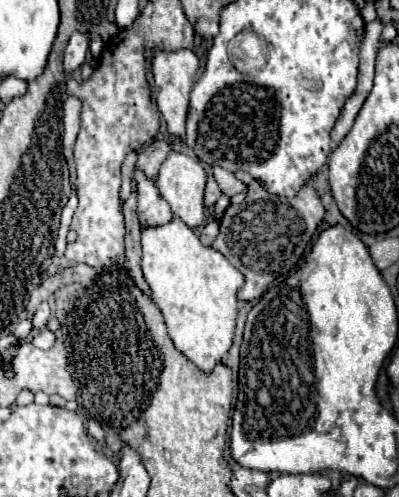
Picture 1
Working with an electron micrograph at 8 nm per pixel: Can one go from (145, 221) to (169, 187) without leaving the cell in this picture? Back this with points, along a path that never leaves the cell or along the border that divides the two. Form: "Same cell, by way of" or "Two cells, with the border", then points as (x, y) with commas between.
Two cells, with the border (155, 181), (156, 186), (159, 188), (160, 196), (163, 196), (164, 200), (166, 200), (166, 202), (168, 202), (168, 204), (170, 205), (173, 217)

